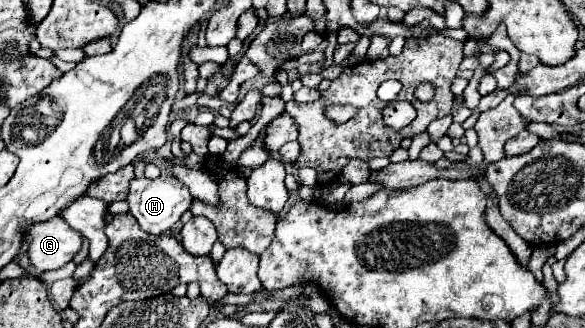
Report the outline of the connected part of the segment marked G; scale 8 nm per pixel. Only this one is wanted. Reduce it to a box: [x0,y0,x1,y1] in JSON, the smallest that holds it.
[25,217,81,269]

